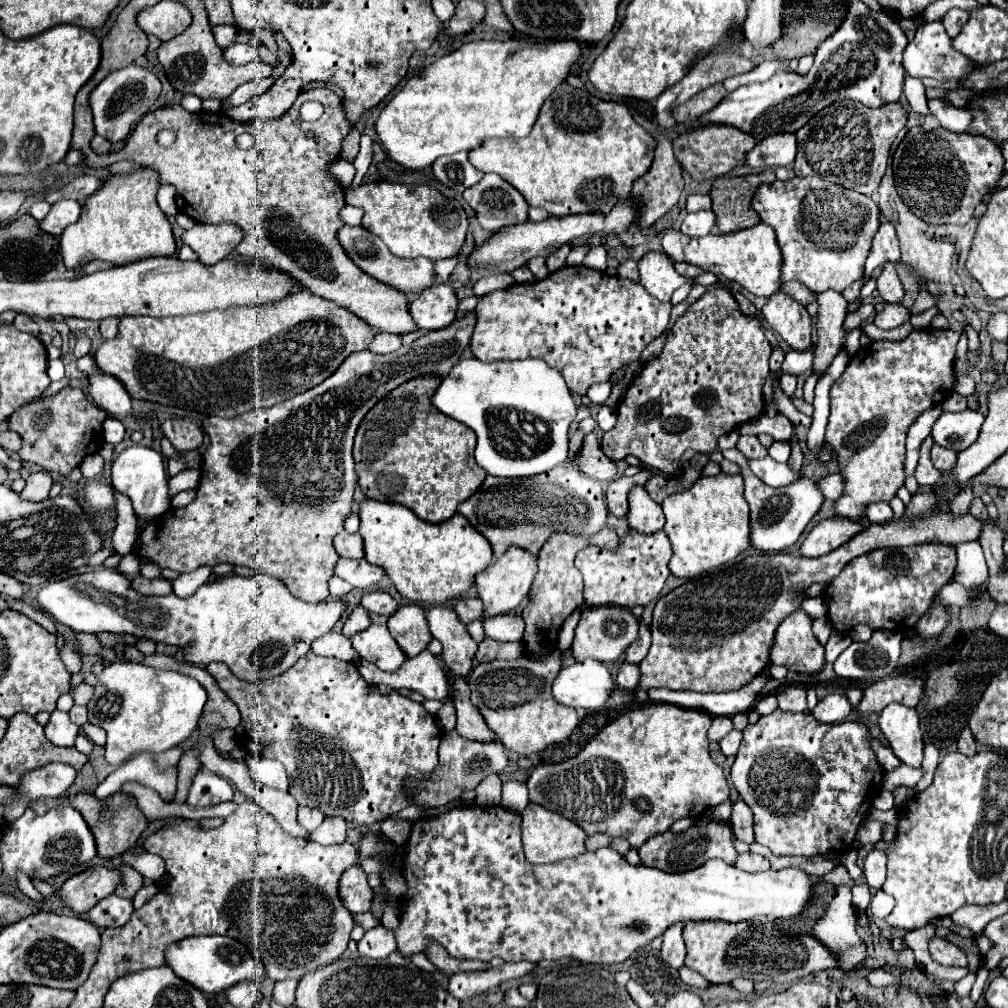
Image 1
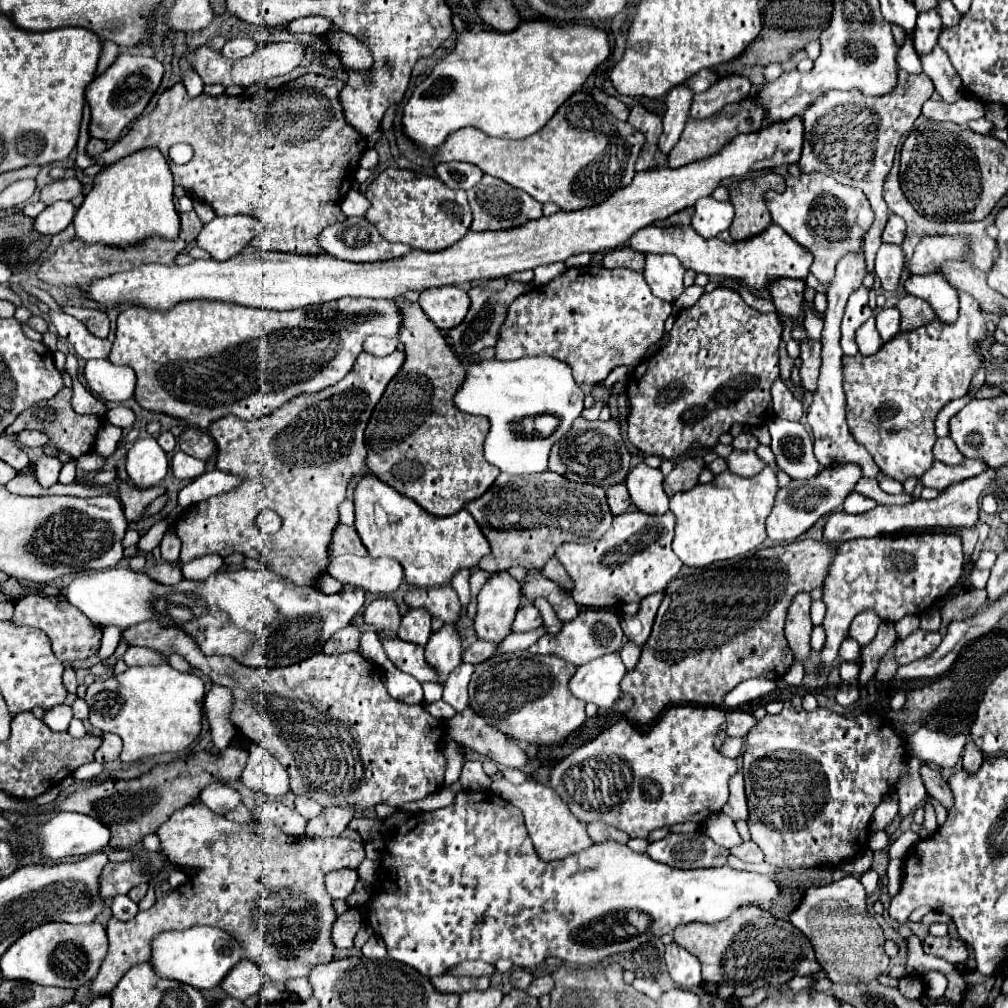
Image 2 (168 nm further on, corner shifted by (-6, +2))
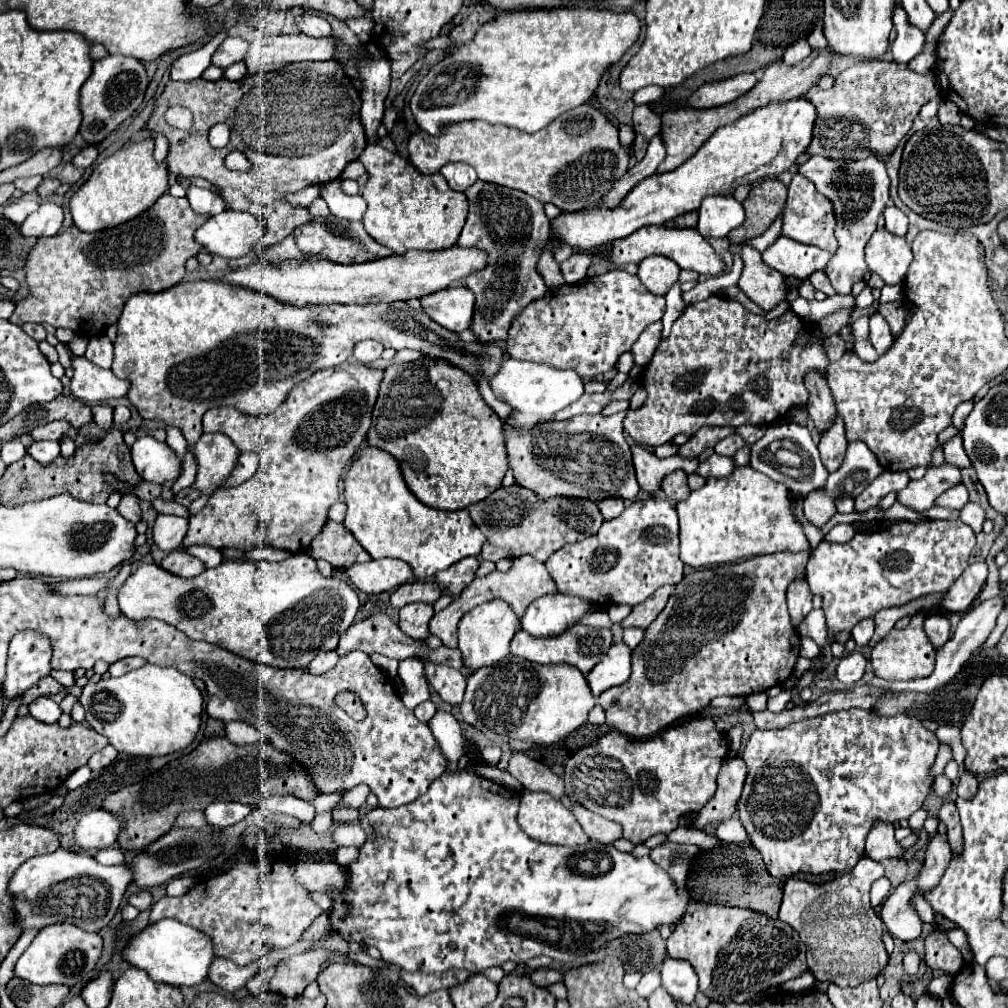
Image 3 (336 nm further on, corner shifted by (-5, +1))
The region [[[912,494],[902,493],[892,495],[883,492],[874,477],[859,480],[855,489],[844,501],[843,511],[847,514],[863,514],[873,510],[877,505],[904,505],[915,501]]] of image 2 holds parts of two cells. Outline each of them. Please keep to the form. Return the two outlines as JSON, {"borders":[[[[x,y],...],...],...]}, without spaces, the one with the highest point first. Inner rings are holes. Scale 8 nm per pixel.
{"borders":[[[[865,477],[859,480],[854,491],[857,491],[858,494],[863,494],[863,496],[867,496],[867,498],[871,498],[871,500],[875,500],[877,505],[904,505],[916,500],[912,494],[902,493],[892,495],[883,492],[874,477]]],[[[853,491],[848,497],[846,497],[842,508],[843,511],[851,515],[863,514],[863,512],[873,510],[875,506],[877,506],[875,500],[871,500],[871,498],[867,498],[867,496],[863,496],[863,494],[858,494],[857,491]]]]}

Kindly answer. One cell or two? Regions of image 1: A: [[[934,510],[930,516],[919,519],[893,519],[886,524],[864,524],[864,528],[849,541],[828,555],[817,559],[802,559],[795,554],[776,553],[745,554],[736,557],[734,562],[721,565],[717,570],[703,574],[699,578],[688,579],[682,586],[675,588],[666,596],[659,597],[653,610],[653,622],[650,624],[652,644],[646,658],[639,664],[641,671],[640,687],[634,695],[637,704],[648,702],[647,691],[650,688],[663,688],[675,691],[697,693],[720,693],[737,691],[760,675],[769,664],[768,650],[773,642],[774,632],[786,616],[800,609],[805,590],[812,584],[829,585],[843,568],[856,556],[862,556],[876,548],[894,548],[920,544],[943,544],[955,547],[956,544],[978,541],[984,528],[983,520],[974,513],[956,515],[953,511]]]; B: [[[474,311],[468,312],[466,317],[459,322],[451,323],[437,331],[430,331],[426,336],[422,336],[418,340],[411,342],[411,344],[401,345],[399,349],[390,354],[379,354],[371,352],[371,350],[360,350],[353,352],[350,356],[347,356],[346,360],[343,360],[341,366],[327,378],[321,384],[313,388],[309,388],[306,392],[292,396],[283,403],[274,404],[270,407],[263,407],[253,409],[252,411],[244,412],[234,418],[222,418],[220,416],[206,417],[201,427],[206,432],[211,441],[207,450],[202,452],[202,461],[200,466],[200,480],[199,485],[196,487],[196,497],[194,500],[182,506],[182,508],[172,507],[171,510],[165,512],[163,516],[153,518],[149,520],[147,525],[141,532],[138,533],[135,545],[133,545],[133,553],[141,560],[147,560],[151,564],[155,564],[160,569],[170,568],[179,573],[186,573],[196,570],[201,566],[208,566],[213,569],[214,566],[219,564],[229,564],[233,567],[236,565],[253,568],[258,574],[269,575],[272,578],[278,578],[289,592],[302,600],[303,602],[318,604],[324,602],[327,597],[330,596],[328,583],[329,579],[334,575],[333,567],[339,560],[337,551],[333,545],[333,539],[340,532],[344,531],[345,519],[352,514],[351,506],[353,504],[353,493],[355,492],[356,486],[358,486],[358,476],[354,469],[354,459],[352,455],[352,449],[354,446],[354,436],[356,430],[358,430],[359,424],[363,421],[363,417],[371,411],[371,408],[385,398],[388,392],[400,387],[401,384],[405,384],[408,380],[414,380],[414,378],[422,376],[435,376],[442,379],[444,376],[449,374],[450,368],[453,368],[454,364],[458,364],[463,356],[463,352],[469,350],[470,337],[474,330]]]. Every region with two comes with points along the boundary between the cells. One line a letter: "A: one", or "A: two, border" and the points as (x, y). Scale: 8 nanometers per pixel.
A: one
B: one

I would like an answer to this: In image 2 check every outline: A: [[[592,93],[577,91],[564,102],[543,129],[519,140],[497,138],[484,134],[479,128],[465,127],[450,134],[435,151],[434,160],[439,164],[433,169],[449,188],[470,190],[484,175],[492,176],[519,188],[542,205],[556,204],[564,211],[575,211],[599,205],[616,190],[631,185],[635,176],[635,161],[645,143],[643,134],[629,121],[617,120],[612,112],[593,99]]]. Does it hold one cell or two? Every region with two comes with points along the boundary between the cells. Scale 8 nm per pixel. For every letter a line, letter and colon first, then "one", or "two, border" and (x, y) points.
A: two, border (439, 163), (451, 160), (469, 162), (474, 164), (484, 174)

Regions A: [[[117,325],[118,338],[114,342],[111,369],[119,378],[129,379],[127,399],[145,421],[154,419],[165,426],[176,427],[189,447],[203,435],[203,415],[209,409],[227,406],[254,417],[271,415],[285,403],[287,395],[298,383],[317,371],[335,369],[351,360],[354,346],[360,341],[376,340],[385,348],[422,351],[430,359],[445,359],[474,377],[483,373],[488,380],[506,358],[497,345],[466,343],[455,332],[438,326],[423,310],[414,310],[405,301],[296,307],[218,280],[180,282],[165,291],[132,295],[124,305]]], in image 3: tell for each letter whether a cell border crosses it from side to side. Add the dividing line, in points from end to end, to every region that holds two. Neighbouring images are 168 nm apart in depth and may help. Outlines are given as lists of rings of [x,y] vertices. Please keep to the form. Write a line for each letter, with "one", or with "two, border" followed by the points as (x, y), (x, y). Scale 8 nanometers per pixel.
A: one

